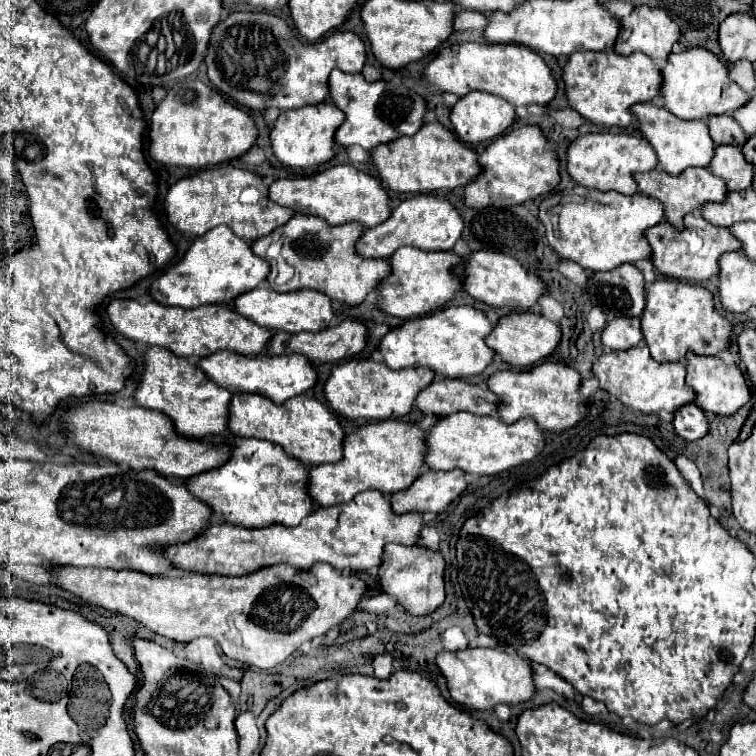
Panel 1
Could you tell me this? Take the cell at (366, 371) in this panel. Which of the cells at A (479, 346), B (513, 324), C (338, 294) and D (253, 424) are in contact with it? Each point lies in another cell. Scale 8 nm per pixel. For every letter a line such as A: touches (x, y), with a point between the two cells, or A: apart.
A: touches (409, 367)
B: apart
C: apart
D: touches (332, 408)

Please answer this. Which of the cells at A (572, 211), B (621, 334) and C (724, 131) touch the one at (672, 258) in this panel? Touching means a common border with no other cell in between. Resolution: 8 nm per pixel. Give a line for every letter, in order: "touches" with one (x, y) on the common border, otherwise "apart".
A: touches (648, 240)
B: apart
C: apart

